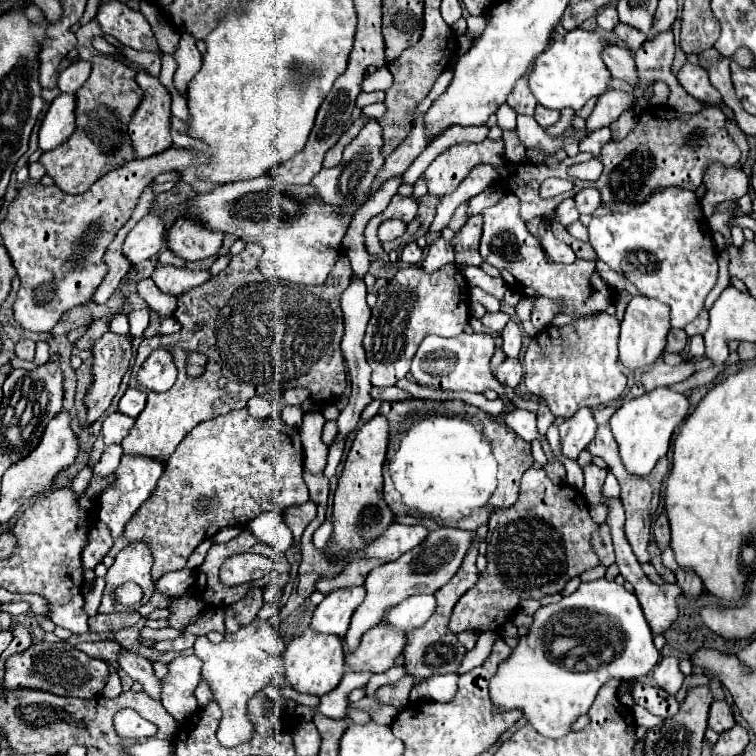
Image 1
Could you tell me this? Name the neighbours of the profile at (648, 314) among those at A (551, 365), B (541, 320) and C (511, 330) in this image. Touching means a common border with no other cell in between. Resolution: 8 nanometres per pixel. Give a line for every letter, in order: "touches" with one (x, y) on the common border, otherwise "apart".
A: touches (617, 341)
B: apart
C: apart

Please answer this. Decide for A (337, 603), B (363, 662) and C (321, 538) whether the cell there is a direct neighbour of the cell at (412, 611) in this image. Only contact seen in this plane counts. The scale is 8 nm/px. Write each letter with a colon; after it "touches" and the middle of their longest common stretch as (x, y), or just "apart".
A: apart
B: touches (395, 627)
C: apart

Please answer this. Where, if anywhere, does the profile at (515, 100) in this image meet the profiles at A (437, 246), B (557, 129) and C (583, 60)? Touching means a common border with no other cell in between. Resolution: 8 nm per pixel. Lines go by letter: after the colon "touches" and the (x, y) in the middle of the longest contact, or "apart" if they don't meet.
A: apart
B: apart
C: touches (530, 91)

